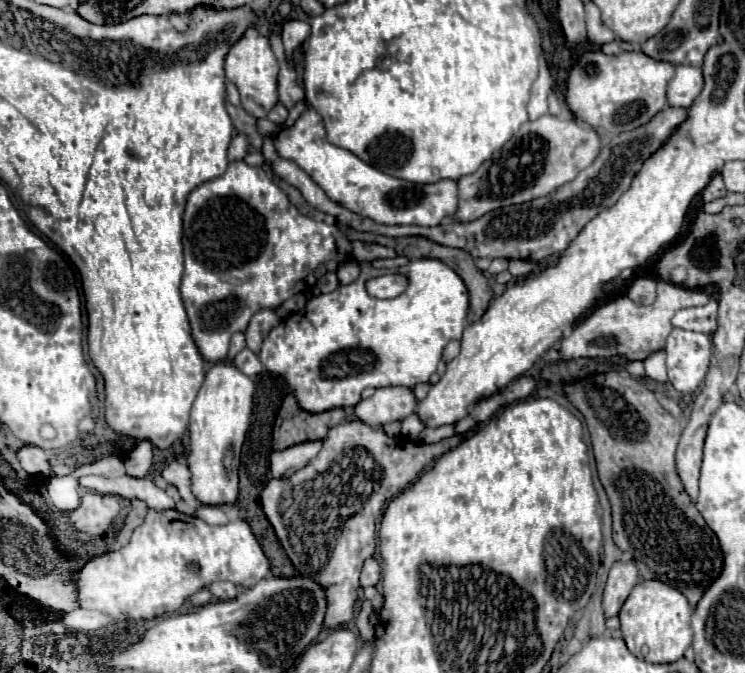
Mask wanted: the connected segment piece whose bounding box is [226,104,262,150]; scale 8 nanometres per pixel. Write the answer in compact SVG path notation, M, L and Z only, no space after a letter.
M228 104L226 108L228 108L228 114L230 114L230 118L232 118L234 128L236 128L238 132L242 132L242 134L248 136L252 148L260 150L262 148L262 136L260 136L258 130L256 130L256 118L250 116L244 108L236 108L236 106L232 106L232 104Z

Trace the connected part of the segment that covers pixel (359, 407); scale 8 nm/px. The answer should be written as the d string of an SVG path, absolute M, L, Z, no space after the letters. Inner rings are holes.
M390 386L378 388L370 398L356 404L356 416L368 424L386 424L408 418L416 408L416 396L412 388Z

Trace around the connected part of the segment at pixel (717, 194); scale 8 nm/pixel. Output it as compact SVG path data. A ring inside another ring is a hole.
M716 174L716 176L712 176L710 184L704 188L702 198L704 198L704 202L712 202L712 200L716 200L716 198L722 198L724 194L726 194L726 188L724 188L722 176L720 176L720 174Z

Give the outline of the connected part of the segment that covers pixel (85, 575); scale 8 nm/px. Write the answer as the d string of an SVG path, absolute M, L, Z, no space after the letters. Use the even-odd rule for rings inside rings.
M150 510L126 546L122 546L118 552L108 552L86 562L78 580L78 600L82 608L102 610L122 620L156 618L166 612L176 612L194 592L210 582L228 580L236 586L252 588L258 580L268 578L270 574L270 560L266 558L246 520L232 518L228 524L210 526L200 518L182 514L178 510Z

